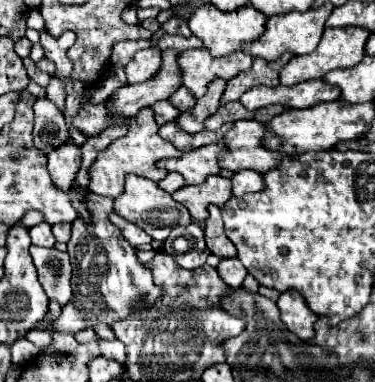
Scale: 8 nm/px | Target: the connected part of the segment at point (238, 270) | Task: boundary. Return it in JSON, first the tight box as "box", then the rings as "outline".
{"box":[217,258,247,286],"outline":[[[223,258],[217,266],[217,272],[227,286],[241,286],[243,278],[247,276],[247,270],[243,264],[239,264],[239,258]]]}

